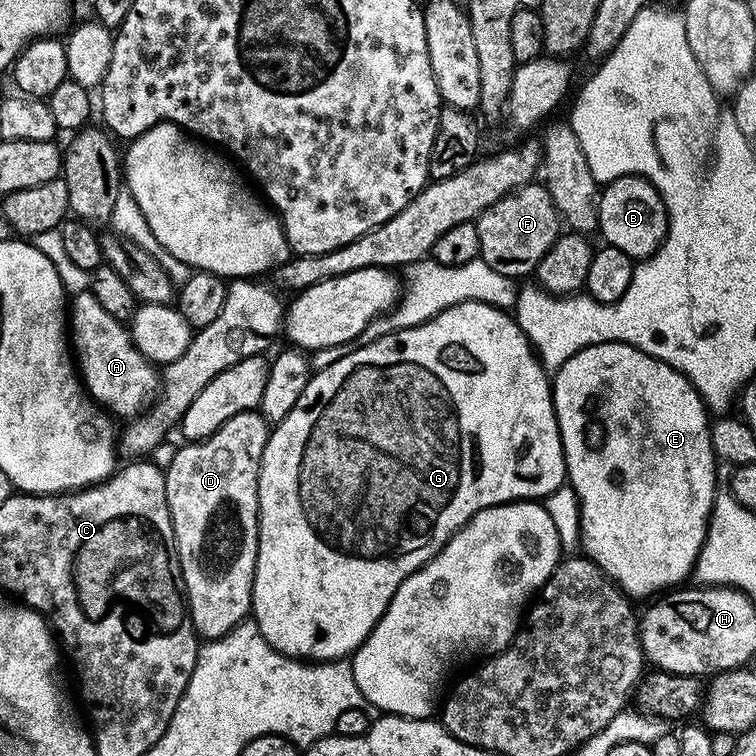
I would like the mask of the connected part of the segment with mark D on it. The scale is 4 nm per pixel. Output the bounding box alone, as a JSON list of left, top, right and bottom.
[164,411,270,641]

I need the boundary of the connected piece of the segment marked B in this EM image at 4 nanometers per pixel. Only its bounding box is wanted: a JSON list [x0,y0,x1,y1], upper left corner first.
[598,176,668,258]

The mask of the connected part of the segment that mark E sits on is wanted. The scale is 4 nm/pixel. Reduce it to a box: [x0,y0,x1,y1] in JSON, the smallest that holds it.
[551,342,718,598]

